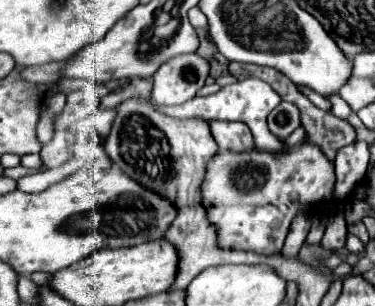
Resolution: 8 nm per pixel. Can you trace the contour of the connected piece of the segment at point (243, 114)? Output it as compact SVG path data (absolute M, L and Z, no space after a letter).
M246 78L246 80L224 86L218 94L212 94L212 96L206 96L206 98L196 96L196 98L192 98L190 102L186 102L182 106L154 106L154 108L160 114L180 118L180 120L182 118L198 118L198 120L204 120L204 122L212 122L212 120L238 120L238 122L244 122L252 130L256 148L260 148L264 152L280 152L280 150L284 150L280 146L280 140L266 130L266 116L278 104L280 104L280 96L272 90L272 86L268 86L266 82L256 80L256 78Z

